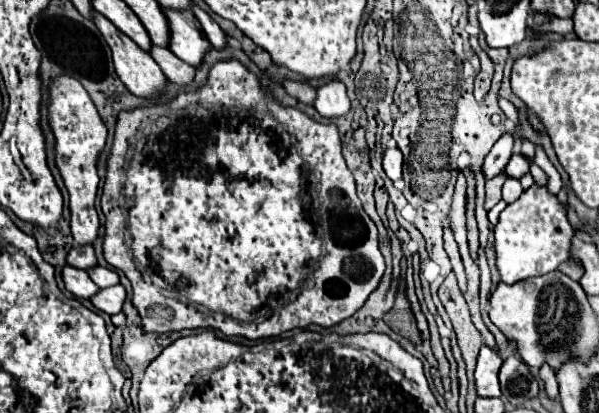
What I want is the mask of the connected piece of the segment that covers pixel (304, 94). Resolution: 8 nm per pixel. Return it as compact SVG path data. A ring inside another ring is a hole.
M285 80L285 82L283 82L283 86L285 86L285 92L287 92L289 96L297 98L297 100L299 100L299 102L303 102L303 104L313 106L313 102L315 102L315 88L311 88L309 84L291 82L291 80Z

